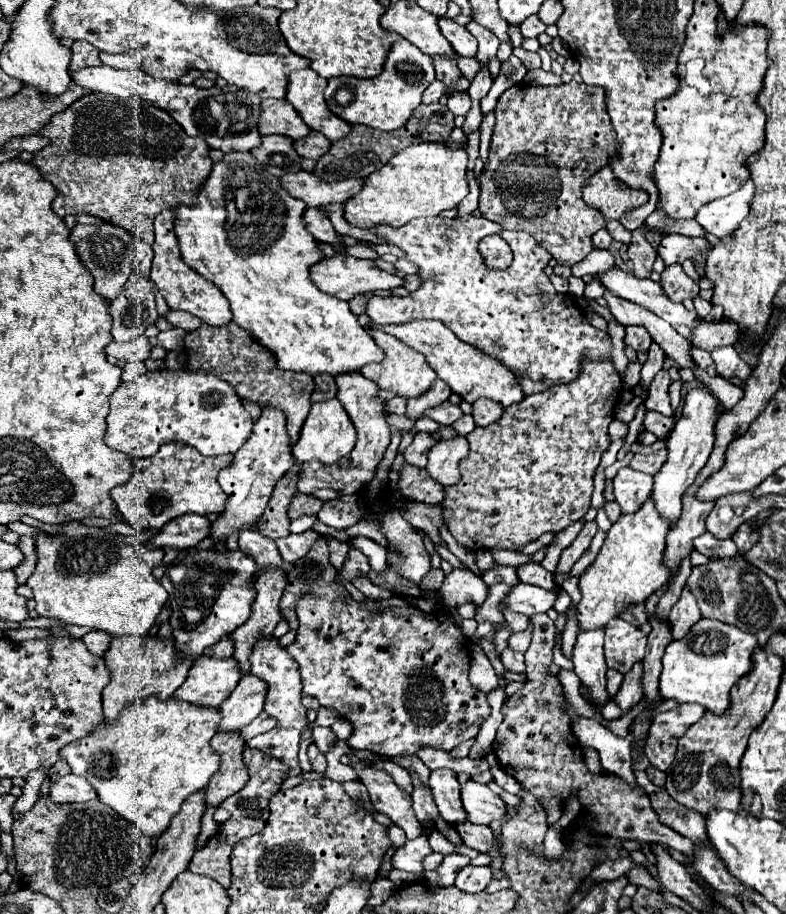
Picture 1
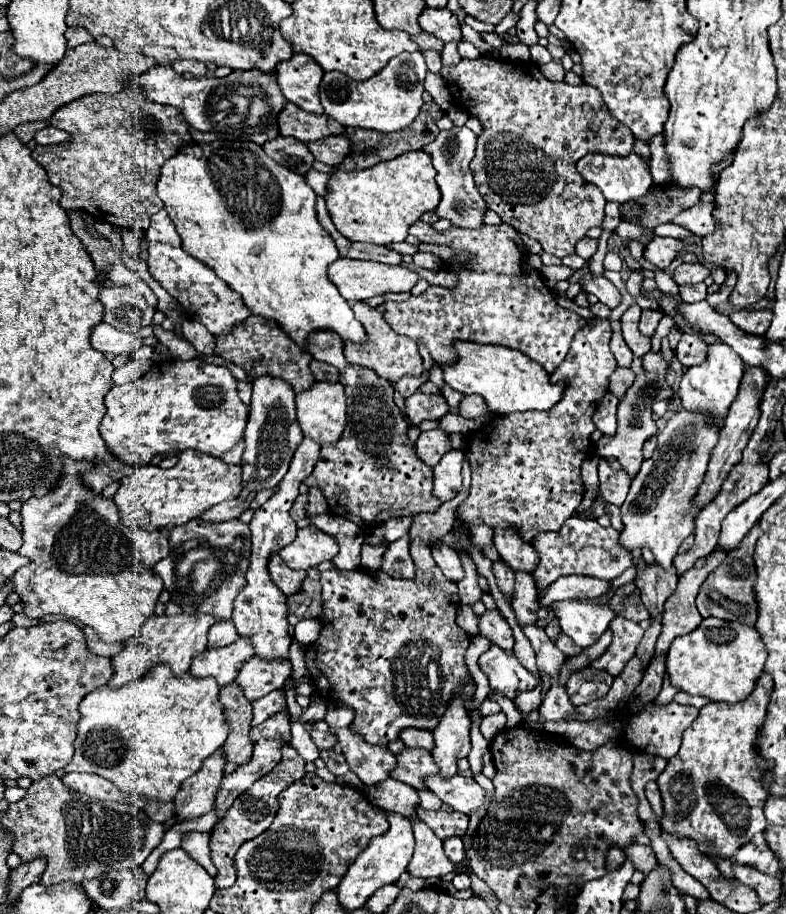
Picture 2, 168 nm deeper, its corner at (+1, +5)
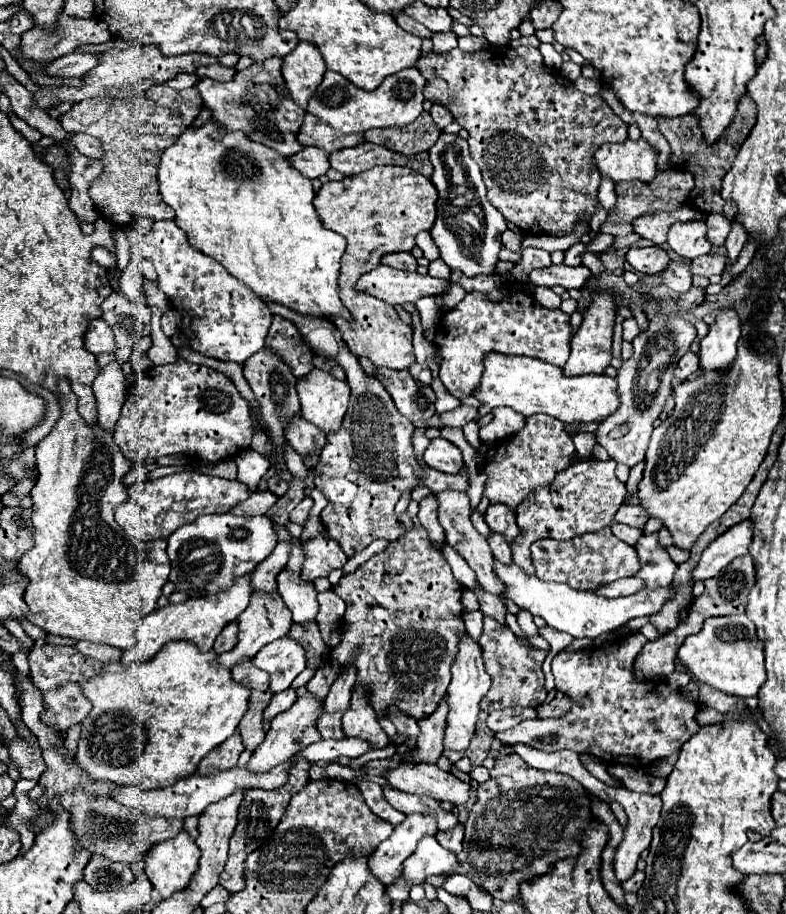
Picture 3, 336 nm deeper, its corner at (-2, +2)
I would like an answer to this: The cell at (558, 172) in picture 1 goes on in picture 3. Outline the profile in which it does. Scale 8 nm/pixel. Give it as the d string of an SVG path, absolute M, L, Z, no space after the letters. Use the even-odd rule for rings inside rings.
M456 47L446 55L434 55L430 51L416 65L428 81L424 97L448 107L462 129L470 133L470 155L482 171L488 201L506 221L528 235L564 237L580 221L592 219L598 207L600 175L590 159L602 143L624 143L628 139L628 125L600 95L590 97L580 93L556 69L544 65L536 47L486 47L480 53L462 53Z

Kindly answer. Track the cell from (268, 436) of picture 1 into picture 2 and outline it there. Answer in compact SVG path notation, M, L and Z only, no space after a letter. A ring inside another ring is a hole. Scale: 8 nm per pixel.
M275 376L255 378L249 422L245 430L245 454L241 460L243 486L249 490L275 488L275 484L279 484L279 480L283 480L283 476L287 474L293 452L301 440L303 440L303 432L295 416L293 388L285 380L279 380Z

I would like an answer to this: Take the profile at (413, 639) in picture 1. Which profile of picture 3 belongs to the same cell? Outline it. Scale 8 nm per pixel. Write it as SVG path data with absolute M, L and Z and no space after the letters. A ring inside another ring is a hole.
M420 525L406 531L398 541L392 541L384 553L370 557L354 573L344 575L332 591L344 599L344 623L348 623L347 629L341 632L340 643L334 648L340 673L348 671L348 661L356 667L356 685L366 687L366 693L370 695L368 703L378 717L388 717L390 707L398 707L416 721L432 715L446 695L446 687L450 685L450 665L458 653L458 641L464 635L460 603L464 587L452 577L448 561L430 547L426 531L422 531Z

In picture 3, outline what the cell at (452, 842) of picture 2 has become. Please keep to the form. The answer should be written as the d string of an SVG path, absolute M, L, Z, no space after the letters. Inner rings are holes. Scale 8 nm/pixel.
M458 825L454 831L436 833L436 839L438 839L438 843L442 843L448 851L460 853L460 851L462 851L462 841L464 841L464 827Z

